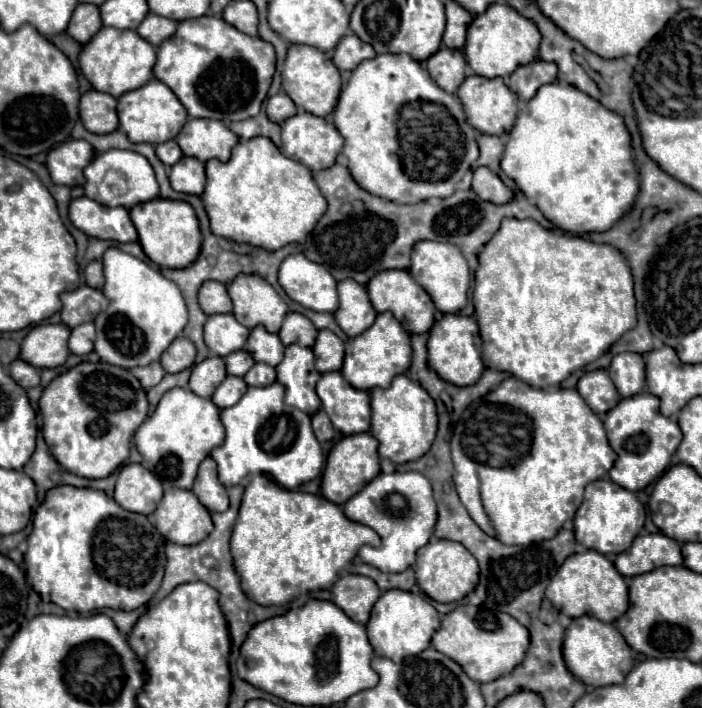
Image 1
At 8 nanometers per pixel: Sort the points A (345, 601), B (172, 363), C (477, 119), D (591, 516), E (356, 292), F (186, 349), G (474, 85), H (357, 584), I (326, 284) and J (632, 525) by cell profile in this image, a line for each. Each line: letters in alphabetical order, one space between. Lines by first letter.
A H
B F
C G
D J
E
I

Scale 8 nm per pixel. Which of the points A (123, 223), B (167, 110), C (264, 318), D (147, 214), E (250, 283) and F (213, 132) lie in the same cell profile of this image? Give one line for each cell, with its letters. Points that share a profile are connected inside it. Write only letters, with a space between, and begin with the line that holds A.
A
B
C E
D
F

